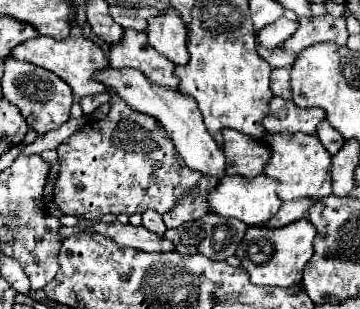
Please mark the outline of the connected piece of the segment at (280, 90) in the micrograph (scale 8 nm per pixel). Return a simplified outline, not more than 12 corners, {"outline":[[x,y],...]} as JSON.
{"outline":[[272,70],[272,92],[292,100],[290,70]]}

